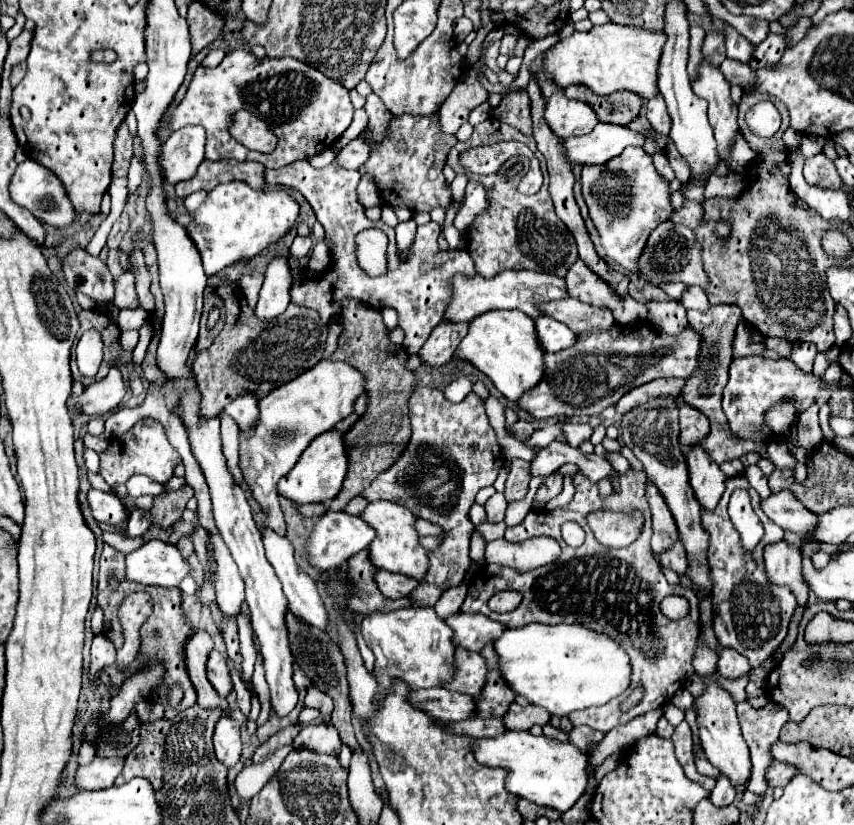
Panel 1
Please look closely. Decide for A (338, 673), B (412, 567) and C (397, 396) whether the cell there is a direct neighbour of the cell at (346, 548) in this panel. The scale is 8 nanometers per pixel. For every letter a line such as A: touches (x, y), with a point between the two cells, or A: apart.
A: apart
B: touches (371, 526)
C: touches (336, 510)

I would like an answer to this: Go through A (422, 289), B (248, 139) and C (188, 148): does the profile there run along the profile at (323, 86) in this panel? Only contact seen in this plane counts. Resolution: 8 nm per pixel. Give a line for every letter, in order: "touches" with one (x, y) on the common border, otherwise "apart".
A: touches (286, 165)
B: touches (260, 119)
C: touches (204, 131)

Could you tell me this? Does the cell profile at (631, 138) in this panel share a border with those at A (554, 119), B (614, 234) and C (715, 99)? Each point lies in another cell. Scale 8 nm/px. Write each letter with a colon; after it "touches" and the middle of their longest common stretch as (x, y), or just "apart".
A: touches (583, 134)
B: touches (613, 157)
C: apart

